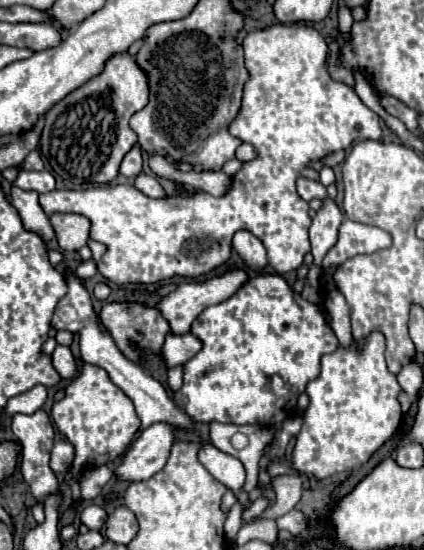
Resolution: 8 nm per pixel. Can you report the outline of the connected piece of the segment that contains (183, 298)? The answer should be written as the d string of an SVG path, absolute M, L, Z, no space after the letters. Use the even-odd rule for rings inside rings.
M228 270L224 276L220 278L210 278L206 282L184 282L178 284L178 288L174 292L170 292L168 296L164 296L154 308L160 310L160 314L168 320L170 324L170 332L172 334L186 334L190 330L190 324L194 322L194 318L208 306L224 302L226 298L230 298L230 294L234 294L234 290L238 290L238 286L242 286L248 280L244 270Z

